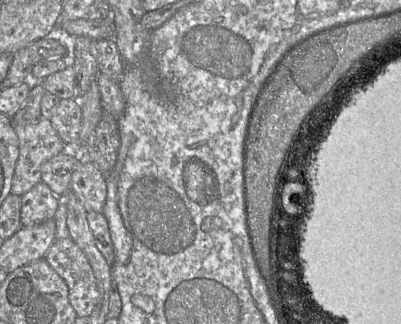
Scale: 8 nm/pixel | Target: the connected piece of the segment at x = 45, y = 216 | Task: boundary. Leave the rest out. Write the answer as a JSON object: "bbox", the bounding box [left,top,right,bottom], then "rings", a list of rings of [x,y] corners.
{"bbox":[20,182,59,228],"rings":[[[39,182],[21,196],[20,221],[22,228],[30,228],[53,219],[59,198],[48,185]]]}

